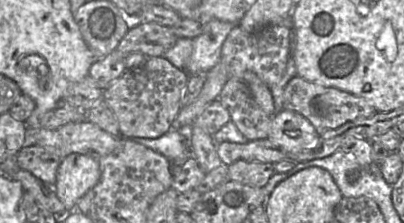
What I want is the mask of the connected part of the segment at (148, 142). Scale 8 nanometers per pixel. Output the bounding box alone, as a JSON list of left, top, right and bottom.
[131,130,194,166]

